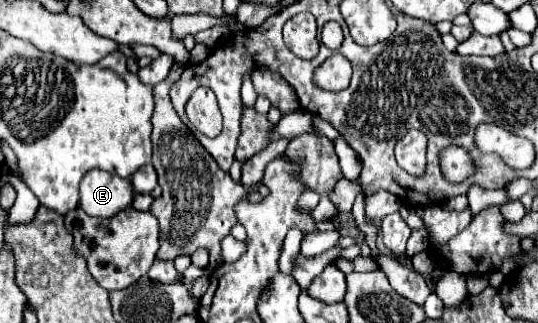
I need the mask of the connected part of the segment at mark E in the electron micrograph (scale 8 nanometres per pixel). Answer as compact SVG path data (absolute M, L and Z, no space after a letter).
M90 171L80 183L80 207L92 217L110 219L128 209L132 199L132 183L106 171Z

